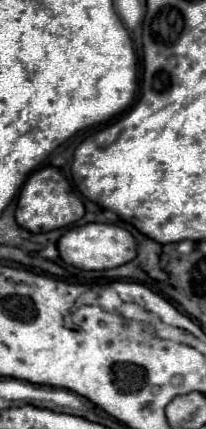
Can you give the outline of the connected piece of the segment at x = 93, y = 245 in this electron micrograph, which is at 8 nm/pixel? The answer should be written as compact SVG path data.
M86 223L80 227L72 227L58 239L58 251L64 263L74 265L86 271L100 271L124 265L136 257L136 241L132 233L112 223Z

